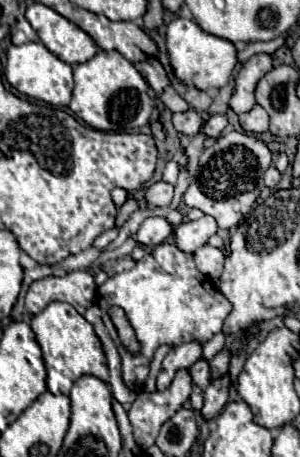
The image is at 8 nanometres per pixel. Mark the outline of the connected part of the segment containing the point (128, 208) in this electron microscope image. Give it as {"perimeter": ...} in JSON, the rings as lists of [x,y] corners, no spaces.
{"perimeter":[[[131,196],[131,198],[119,208],[119,214],[117,214],[117,226],[121,226],[121,224],[123,224],[137,208],[139,208],[139,200],[135,200],[135,198]]]}

